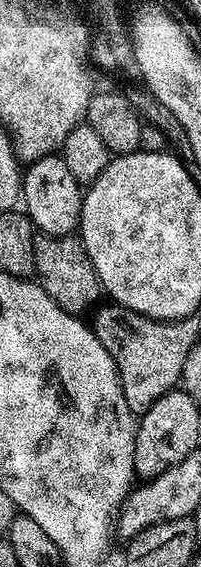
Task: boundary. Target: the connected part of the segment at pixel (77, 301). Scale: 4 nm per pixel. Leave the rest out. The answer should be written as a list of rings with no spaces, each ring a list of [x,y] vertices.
[[[75,234],[41,235],[34,241],[34,261],[36,262],[35,278],[42,290],[53,301],[70,314],[79,316],[80,311],[95,308],[102,299],[100,279],[96,276],[94,265],[84,251],[84,244]]]

